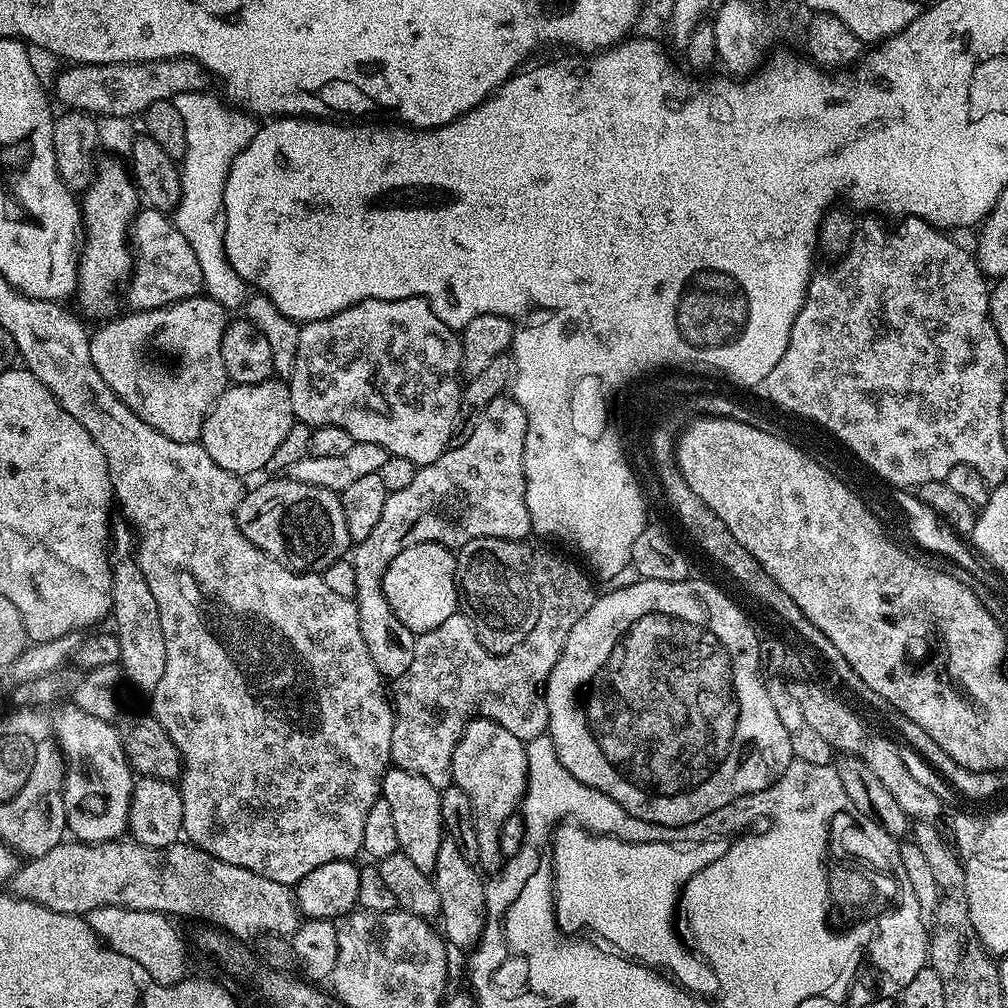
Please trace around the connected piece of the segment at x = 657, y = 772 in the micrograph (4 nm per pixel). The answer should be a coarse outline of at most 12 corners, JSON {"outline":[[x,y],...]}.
{"outline":[[708,580],[597,595],[548,675],[558,758],[680,827],[793,762]]}

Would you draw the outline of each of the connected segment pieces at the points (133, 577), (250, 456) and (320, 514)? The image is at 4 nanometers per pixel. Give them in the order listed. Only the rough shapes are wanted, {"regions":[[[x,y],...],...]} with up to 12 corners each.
{"regions":[[[127,520],[110,528],[122,676],[150,694],[166,670],[158,602]],[[283,379],[232,384],[199,443],[222,470],[267,469],[293,423]],[[291,478],[245,491],[244,537],[320,574],[350,541],[339,495]]]}

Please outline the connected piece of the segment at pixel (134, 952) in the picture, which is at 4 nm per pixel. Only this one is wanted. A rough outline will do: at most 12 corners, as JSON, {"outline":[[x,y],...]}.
{"outline":[[98,906],[86,919],[154,982],[185,979],[188,952],[165,913]]}

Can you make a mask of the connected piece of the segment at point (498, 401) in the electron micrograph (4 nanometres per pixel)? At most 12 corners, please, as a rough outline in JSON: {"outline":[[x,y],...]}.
{"outline":[[511,395],[389,492],[355,545],[358,627],[385,681],[417,633],[382,590],[419,544],[529,539],[526,414]]}

